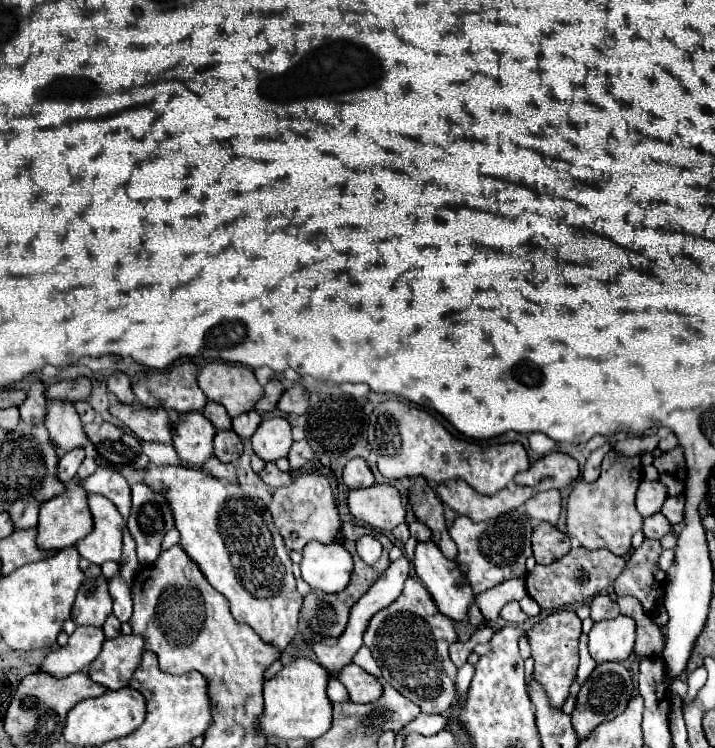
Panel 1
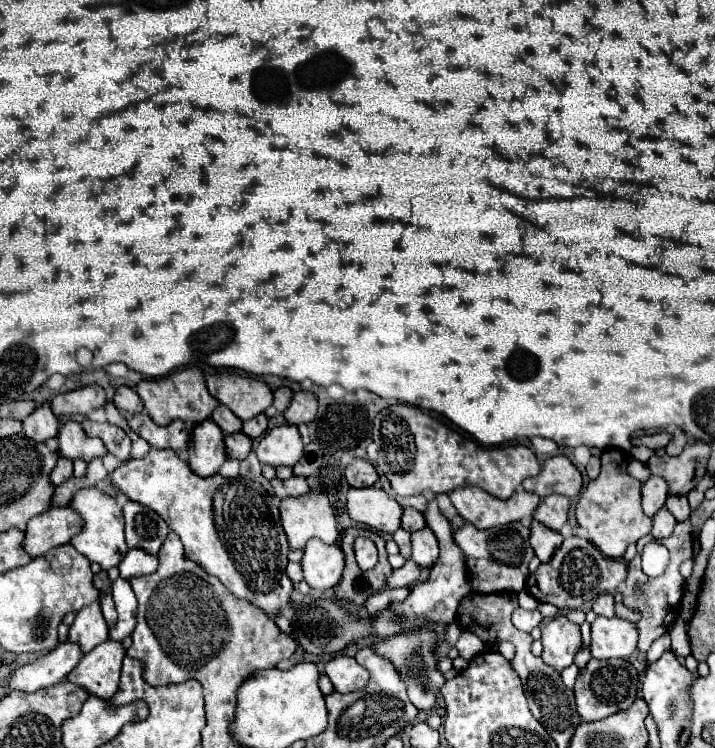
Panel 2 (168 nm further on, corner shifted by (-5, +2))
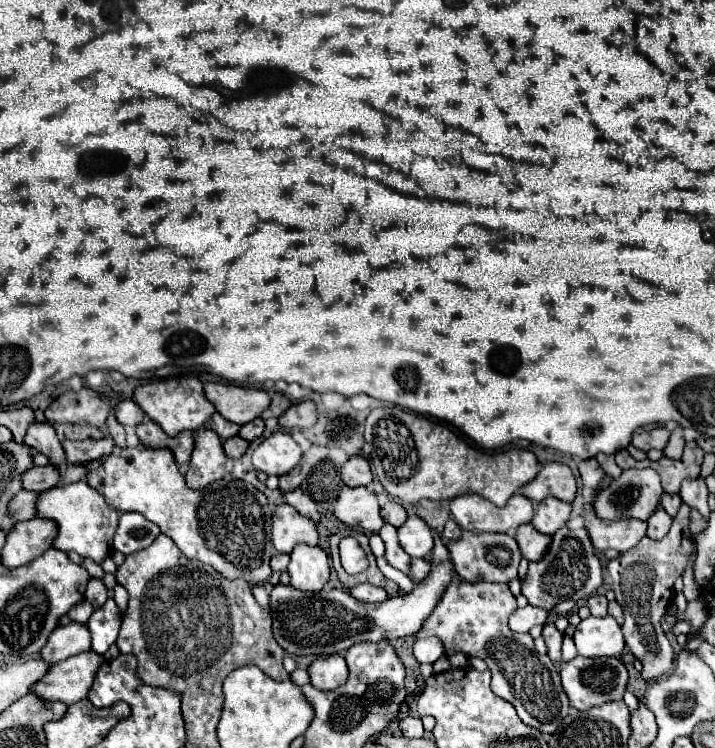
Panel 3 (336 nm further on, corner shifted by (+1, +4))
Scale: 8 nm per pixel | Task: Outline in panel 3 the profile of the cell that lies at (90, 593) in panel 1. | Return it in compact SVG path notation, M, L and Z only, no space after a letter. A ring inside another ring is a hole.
M72 622L68 626L58 626L50 636L46 646L40 650L40 658L48 664L56 664L70 656L90 650L90 630L86 624Z

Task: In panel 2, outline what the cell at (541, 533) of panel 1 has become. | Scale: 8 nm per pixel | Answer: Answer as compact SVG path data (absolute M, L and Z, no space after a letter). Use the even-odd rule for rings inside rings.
M532 520L530 524L530 544L536 552L536 556L540 558L540 562L548 562L552 558L552 554L560 548L560 542L564 540L564 536L556 530L548 530L544 524Z

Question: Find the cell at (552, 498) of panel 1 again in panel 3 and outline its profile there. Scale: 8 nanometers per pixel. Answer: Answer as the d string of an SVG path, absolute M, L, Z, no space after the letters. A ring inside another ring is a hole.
M550 496L538 504L538 510L532 518L532 526L542 534L552 536L558 528L566 526L570 512L572 512L572 506L568 502Z

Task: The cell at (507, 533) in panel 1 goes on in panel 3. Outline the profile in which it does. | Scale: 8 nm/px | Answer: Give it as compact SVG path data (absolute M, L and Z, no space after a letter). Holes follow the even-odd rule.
M464 532L460 540L448 542L450 560L456 574L464 580L486 580L486 582L510 582L518 578L518 564L522 560L518 544L508 534L476 534Z

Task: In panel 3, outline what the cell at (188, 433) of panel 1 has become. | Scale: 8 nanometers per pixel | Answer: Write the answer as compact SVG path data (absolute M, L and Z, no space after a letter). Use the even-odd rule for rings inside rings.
M202 428L196 432L196 448L186 468L186 484L194 490L206 488L208 484L222 480L226 474L226 460L222 440L214 432Z

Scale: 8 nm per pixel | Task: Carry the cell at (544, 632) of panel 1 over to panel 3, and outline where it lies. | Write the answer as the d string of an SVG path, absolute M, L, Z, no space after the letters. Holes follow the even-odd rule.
M548 622L544 624L544 630L542 630L542 638L546 640L546 646L548 646L548 656L554 664L560 662L560 646L562 646L562 632L554 626L554 622Z

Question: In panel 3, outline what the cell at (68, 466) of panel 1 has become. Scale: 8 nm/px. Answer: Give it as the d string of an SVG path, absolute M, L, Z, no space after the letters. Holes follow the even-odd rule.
M52 464L42 466L42 468L34 466L22 474L22 488L30 492L44 492L44 490L54 488L58 480L60 480L60 474Z

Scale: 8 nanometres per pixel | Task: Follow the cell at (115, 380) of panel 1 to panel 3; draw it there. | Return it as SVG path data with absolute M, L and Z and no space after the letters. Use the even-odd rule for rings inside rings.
M122 400L118 406L116 406L116 420L122 424L122 426L138 426L142 424L146 418L146 414L140 410L138 404L134 404L132 400Z

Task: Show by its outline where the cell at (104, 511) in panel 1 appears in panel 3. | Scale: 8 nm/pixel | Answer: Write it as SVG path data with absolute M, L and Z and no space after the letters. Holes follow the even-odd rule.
M84 480L74 484L58 484L42 492L36 504L36 518L48 518L56 522L58 536L52 542L52 546L62 552L76 552L100 564L104 556L112 550L112 536L118 524L118 512L110 508L106 500Z

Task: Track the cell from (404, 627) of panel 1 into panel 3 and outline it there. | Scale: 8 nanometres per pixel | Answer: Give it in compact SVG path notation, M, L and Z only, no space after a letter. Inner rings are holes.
M358 584L358 586L354 586L354 588L350 590L350 594L352 594L356 600L360 600L360 602L382 602L382 600L388 598L382 588L372 586L372 584Z

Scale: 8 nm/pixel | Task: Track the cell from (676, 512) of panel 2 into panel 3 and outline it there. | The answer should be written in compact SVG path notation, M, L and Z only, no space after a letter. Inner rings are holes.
M664 494L664 496L662 496L662 508L664 508L672 518L676 516L680 504L682 504L682 498L680 498L678 494Z

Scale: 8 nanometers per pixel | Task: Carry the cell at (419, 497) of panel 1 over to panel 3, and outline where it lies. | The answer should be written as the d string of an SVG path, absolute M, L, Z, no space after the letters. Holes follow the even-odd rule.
M434 532L432 550L432 572L426 580L418 582L410 594L388 598L380 604L358 602L348 590L320 590L320 592L300 592L290 586L276 584L270 592L270 614L272 614L272 634L276 642L290 654L296 656L328 656L346 652L358 642L380 642L396 640L404 636L414 636L422 622L430 616L438 604L444 588L448 586L454 568L450 562L448 548L442 544L440 536Z

